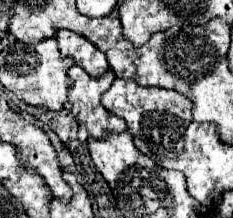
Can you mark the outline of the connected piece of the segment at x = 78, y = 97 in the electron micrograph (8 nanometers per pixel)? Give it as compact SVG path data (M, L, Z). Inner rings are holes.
M71 66L67 70L67 76L73 82L69 86L71 112L73 112L77 122L85 122L87 124L89 136L103 138L103 134L107 134L107 132L123 132L127 128L123 118L113 116L99 102L101 94L115 80L115 72L113 70L107 70L101 76L91 76L83 68Z

